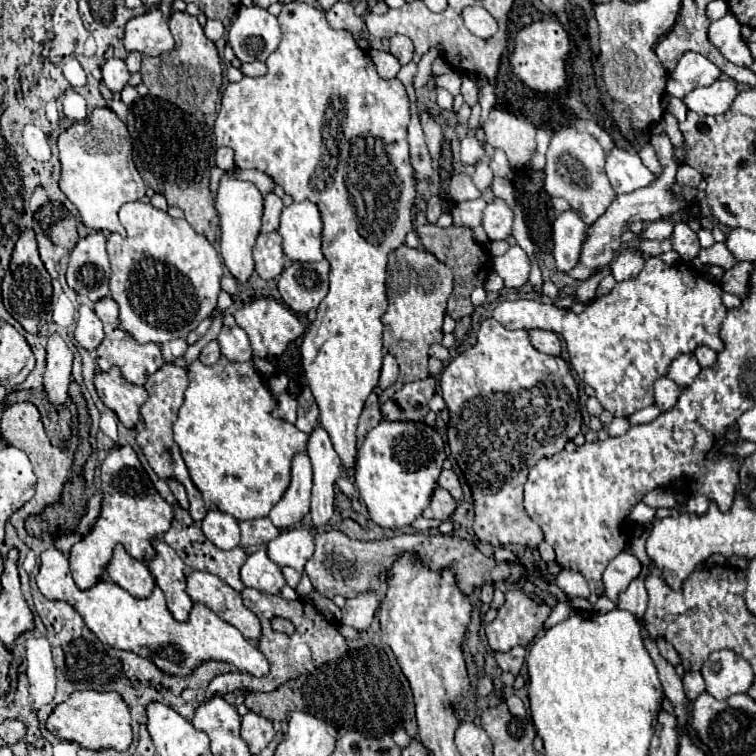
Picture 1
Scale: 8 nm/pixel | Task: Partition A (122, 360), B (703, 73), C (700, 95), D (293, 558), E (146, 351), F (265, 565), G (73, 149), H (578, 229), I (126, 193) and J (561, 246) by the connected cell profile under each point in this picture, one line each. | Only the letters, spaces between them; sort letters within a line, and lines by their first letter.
A E
B
C
D
F
G I
H J

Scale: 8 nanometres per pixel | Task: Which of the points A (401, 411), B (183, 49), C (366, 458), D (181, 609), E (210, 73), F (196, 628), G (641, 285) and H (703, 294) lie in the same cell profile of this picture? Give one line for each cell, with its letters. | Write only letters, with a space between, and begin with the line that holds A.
A
B E
C
D
F
G H

